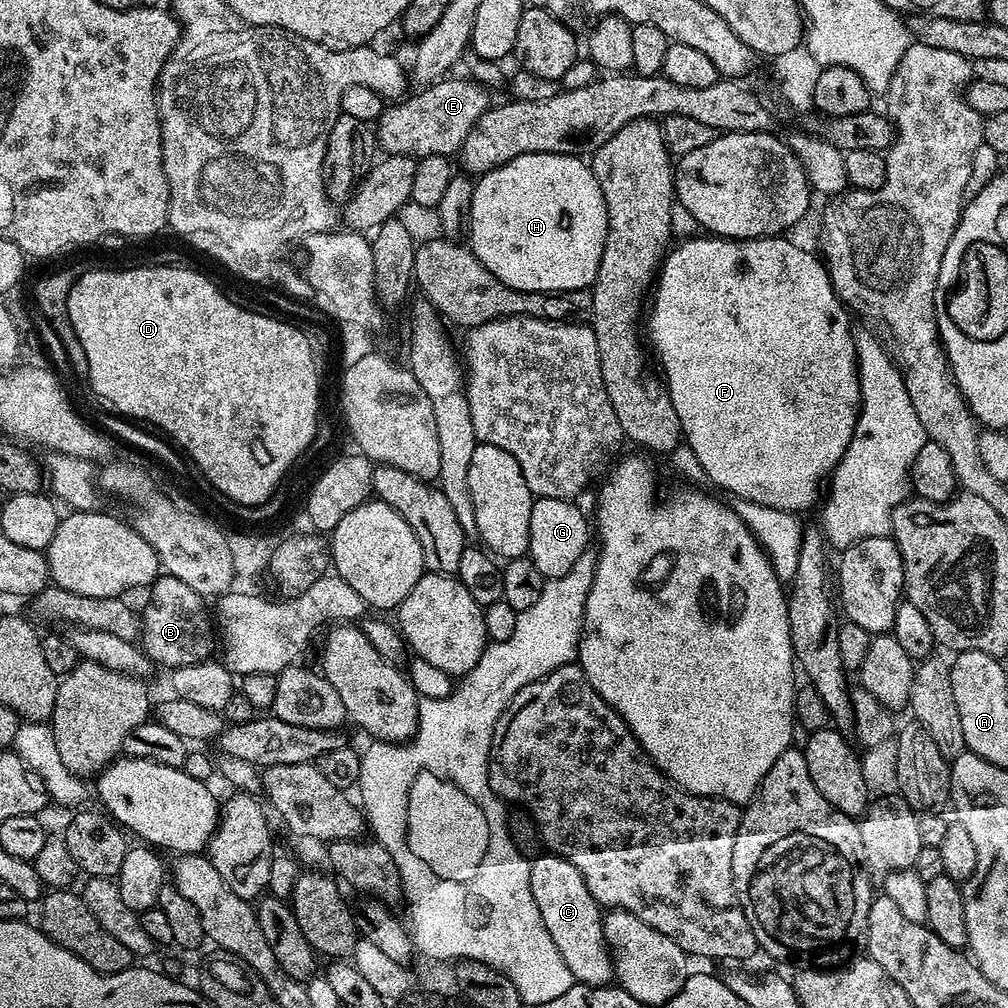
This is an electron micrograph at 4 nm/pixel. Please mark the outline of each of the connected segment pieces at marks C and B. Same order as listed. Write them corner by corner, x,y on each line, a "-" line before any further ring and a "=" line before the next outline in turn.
541,854
530,863
530,894
534,894
534,903
538,905
538,914
542,914
562,962
570,970
577,984
589,984
595,988
611,985
614,980
612,954
604,937
604,912
594,894
586,890
586,882
566,858
551,854
=
167,574
156,577
148,594
144,612
142,608
142,647
149,658
157,665
165,664
168,670
209,659
218,640
214,635
213,617
209,609
208,612
204,609
205,597
190,590
186,582

